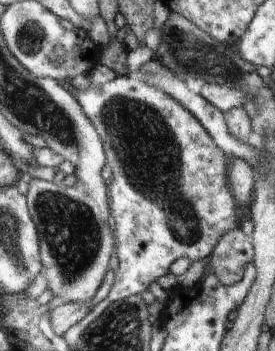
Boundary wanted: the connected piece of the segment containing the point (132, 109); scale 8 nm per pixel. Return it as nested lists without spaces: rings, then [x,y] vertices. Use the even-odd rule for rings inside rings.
[[[121,75],[117,76],[112,82],[106,85],[97,85],[92,83],[88,90],[80,90],[75,87],[77,101],[84,108],[89,119],[97,128],[99,135],[103,139],[103,144],[107,148],[108,166],[112,173],[110,181],[111,188],[111,211],[116,219],[117,239],[121,240],[118,246],[118,268],[115,270],[114,285],[108,294],[108,302],[126,299],[132,295],[140,294],[143,290],[148,289],[148,285],[152,284],[160,276],[164,276],[168,272],[170,265],[177,258],[189,258],[192,263],[194,261],[206,261],[212,254],[220,239],[227,234],[228,231],[234,229],[234,212],[236,212],[236,204],[234,198],[230,194],[230,186],[228,186],[228,158],[224,151],[215,143],[211,134],[204,128],[204,125],[190,112],[180,101],[170,96],[162,89],[143,81],[138,75]]]

